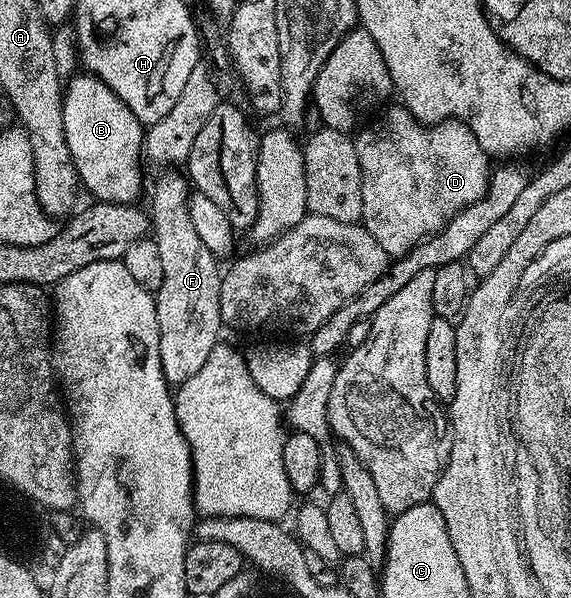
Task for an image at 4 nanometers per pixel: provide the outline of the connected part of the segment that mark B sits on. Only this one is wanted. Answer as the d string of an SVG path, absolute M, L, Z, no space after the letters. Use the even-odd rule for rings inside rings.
M91 73L81 74L65 84L62 97L64 137L81 186L104 203L134 203L142 191L144 125L104 81Z

